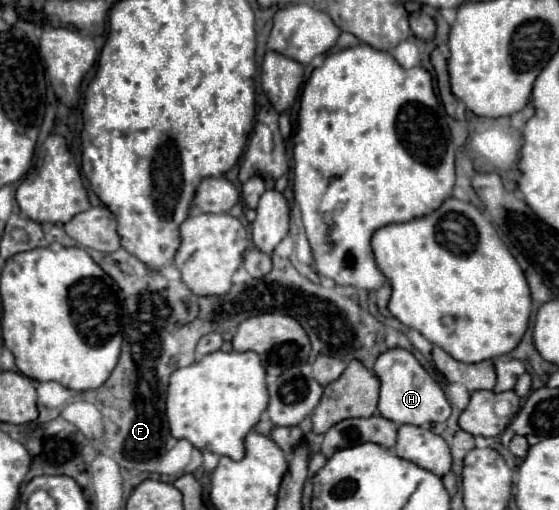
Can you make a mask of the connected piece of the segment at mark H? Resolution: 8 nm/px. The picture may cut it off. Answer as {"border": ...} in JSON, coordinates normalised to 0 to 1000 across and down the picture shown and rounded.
{"border":[[[716,680],[687,688],[665,724],[680,743],[680,790],[676,806],[701,822],[712,833],[758,833],[758,829],[791,829],[805,818],[809,798],[791,767],[791,759],[762,731],[762,724],[748,712],[748,704]]]}

